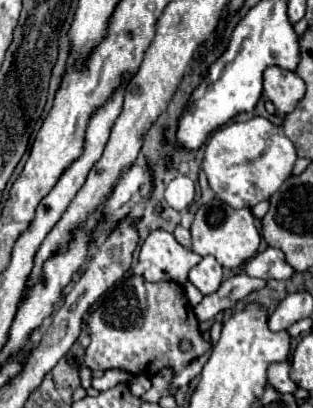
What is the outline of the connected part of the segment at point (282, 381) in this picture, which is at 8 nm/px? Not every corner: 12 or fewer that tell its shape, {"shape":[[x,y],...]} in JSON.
{"shape":[[274,362],[268,368],[268,384],[278,392],[296,392],[288,378],[290,362]]}

